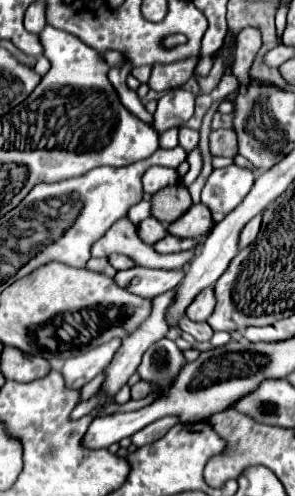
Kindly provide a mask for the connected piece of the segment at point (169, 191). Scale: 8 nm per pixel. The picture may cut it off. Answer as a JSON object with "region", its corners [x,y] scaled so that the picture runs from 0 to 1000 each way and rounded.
{"region":[[[593,371],[580,379],[553,379],[519,395],[519,435],[559,456],[586,452],[614,440],[634,419],[647,419],[647,395],[620,371]]]}

